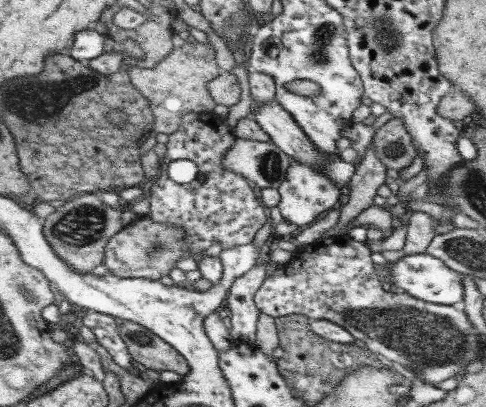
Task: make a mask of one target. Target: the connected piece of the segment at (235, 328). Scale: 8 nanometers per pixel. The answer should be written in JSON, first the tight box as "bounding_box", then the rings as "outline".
{"bounding_box":[227,263,267,344],"outline":[[[267,263],[255,264],[251,271],[245,273],[241,277],[235,279],[231,291],[227,297],[228,309],[231,312],[231,334],[235,343],[249,343],[253,344],[257,341],[257,325],[260,317],[260,310],[256,307],[255,296],[259,288],[263,286],[265,278],[267,277]]]}

